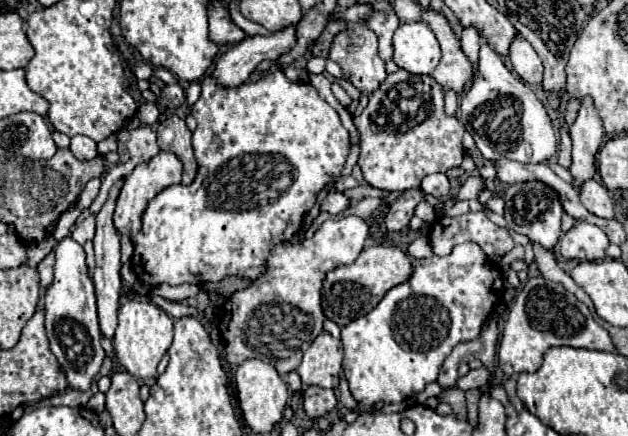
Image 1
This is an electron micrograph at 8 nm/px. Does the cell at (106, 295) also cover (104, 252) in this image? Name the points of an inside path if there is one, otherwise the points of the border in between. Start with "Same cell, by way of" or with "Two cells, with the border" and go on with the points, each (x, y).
Same cell, by way of (107, 272)

